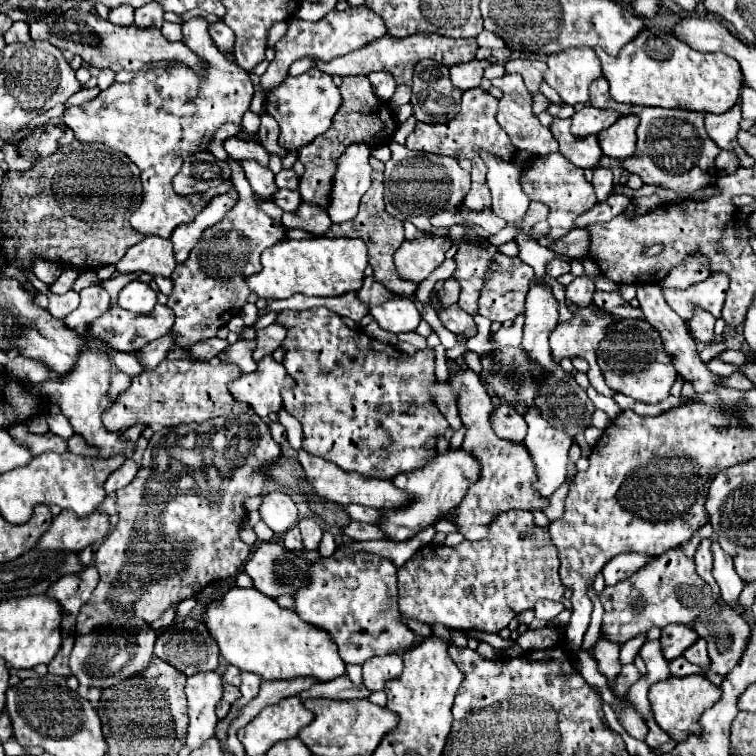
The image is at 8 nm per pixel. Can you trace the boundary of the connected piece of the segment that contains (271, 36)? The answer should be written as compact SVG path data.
M281 21L274 24L268 34L267 47L274 48L275 43L277 43L287 32L287 26L289 21Z

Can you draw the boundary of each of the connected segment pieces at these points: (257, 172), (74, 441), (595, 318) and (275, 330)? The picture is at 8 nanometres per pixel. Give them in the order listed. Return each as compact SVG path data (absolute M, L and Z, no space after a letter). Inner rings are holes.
M241 160L241 166L243 166L243 172L245 172L245 178L249 180L251 188L263 196L263 200L271 200L273 192L277 190L275 186L275 174L261 166L259 162L253 162L253 160Z
M79 434L71 436L67 442L69 442L69 452L73 452L73 454L79 454L79 456L97 456L99 454L99 450L95 446L87 444Z
M581 310L577 314L573 314L573 318L569 322L557 324L557 328L553 330L553 334L549 338L555 362L559 362L561 358L573 358L573 356L581 356L589 362L589 372L593 372L593 388L603 396L615 396L615 392L605 384L603 374L597 366L597 346L599 346L601 338L605 338L605 330L609 330L613 324L615 324L615 318L609 312L595 314L593 310Z
M273 322L267 328L261 328L257 332L257 348L253 352L253 358L255 360L261 360L263 356L273 354L283 344L285 336L287 336L287 330L279 322Z

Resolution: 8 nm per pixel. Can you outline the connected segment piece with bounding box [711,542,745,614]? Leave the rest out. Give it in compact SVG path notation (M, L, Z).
M717 542L711 544L711 552L715 558L715 566L713 566L713 576L721 588L721 598L739 614L743 614L743 608L739 606L739 594L745 588L743 578L733 570L733 558L729 554L725 554L721 550L721 546Z

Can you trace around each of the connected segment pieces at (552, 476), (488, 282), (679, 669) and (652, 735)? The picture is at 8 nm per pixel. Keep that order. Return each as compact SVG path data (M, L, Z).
M535 408L525 420L529 424L525 448L537 470L537 482L533 486L537 494L549 498L567 478L567 452L571 448L571 438L565 430L551 428Z
M495 254L489 274L485 274L485 284L481 288L479 296L479 314L489 320L505 322L507 318L517 318L525 312L525 296L529 292L529 286L535 282L533 268L527 266L521 258L509 258L503 254Z
M683 656L681 658L675 658L673 662L669 662L669 668L671 668L671 676L677 676L677 678L685 678L689 674L701 674L701 668L687 662Z
M651 712L651 716L649 716L649 720L647 720L647 724L649 724L649 734L647 734L647 746L651 748L651 750L657 750L659 746L663 746L665 742L669 742L671 738L657 726L657 722L655 722L655 718L653 718L653 712Z

